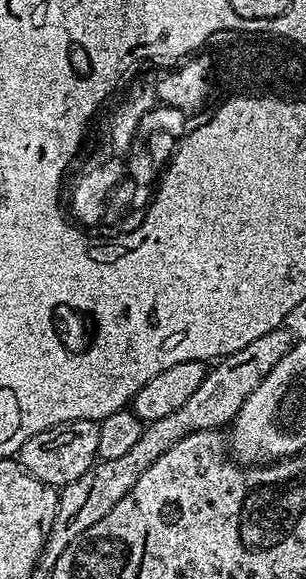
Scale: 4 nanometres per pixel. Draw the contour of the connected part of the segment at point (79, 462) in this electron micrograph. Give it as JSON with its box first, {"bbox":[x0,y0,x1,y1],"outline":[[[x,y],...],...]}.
{"bbox":[16,420,99,487],"outline":[[[91,420],[77,422],[60,422],[57,426],[47,428],[35,436],[31,436],[17,451],[16,461],[21,463],[35,480],[48,486],[62,487],[79,480],[83,472],[87,472],[98,461],[99,425]]]}

